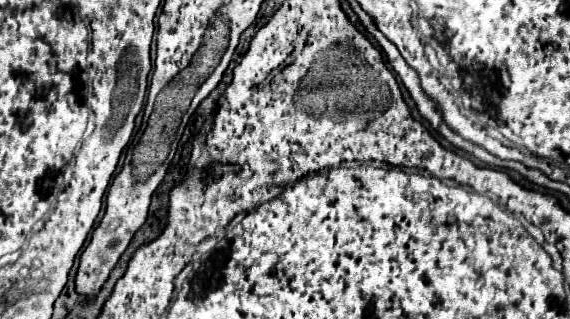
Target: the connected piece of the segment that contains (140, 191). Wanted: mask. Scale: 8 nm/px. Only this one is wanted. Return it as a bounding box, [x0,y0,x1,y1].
[75,162,167,302]

